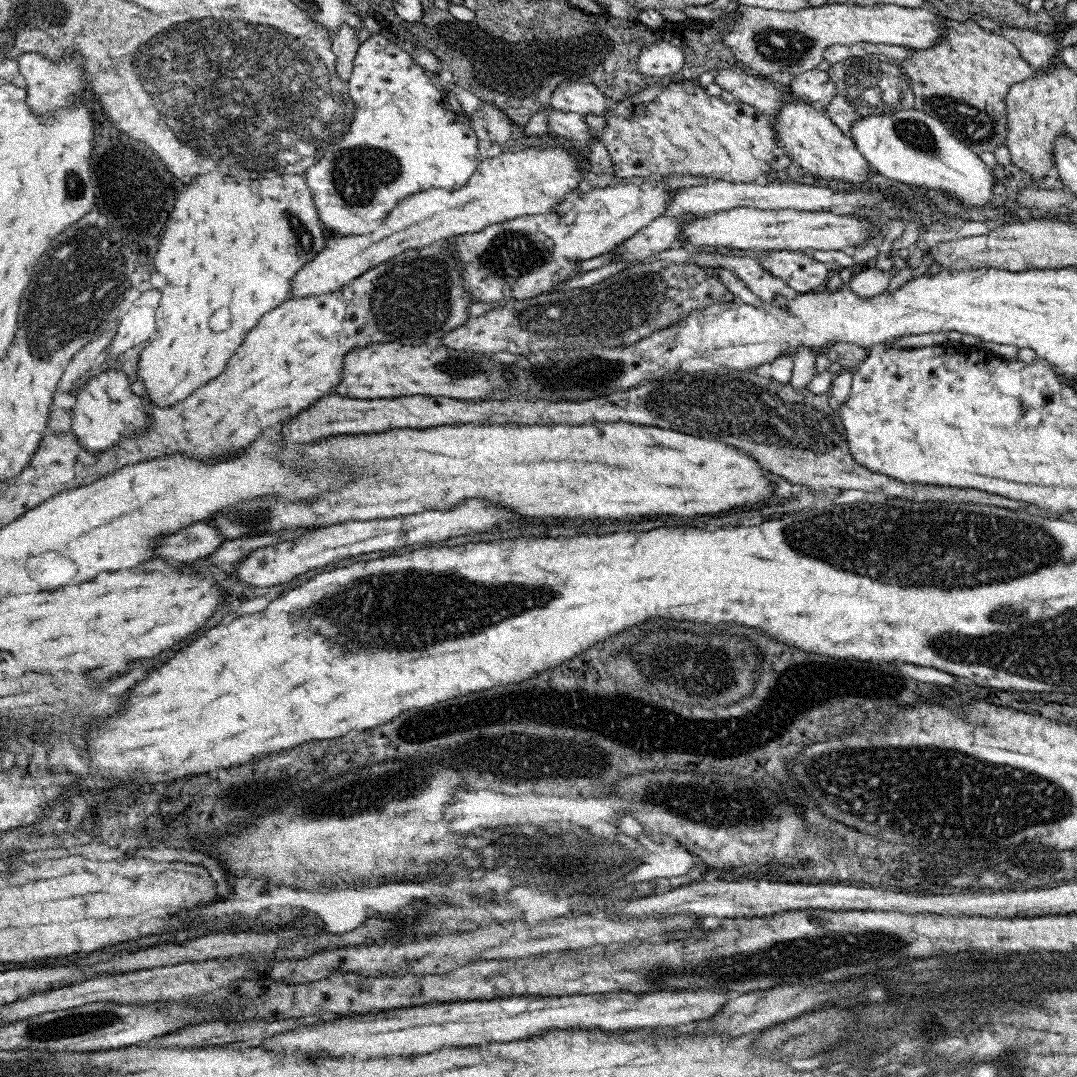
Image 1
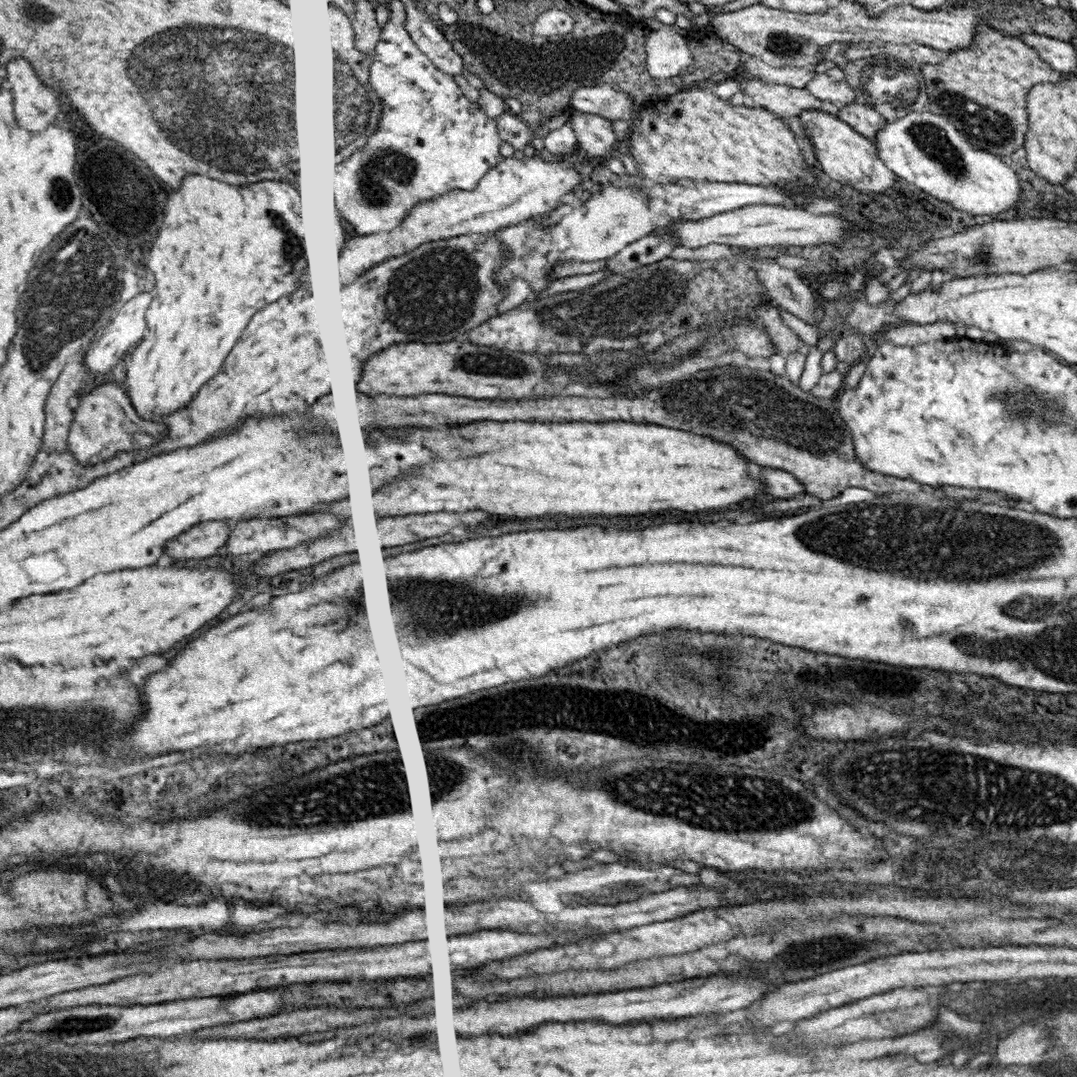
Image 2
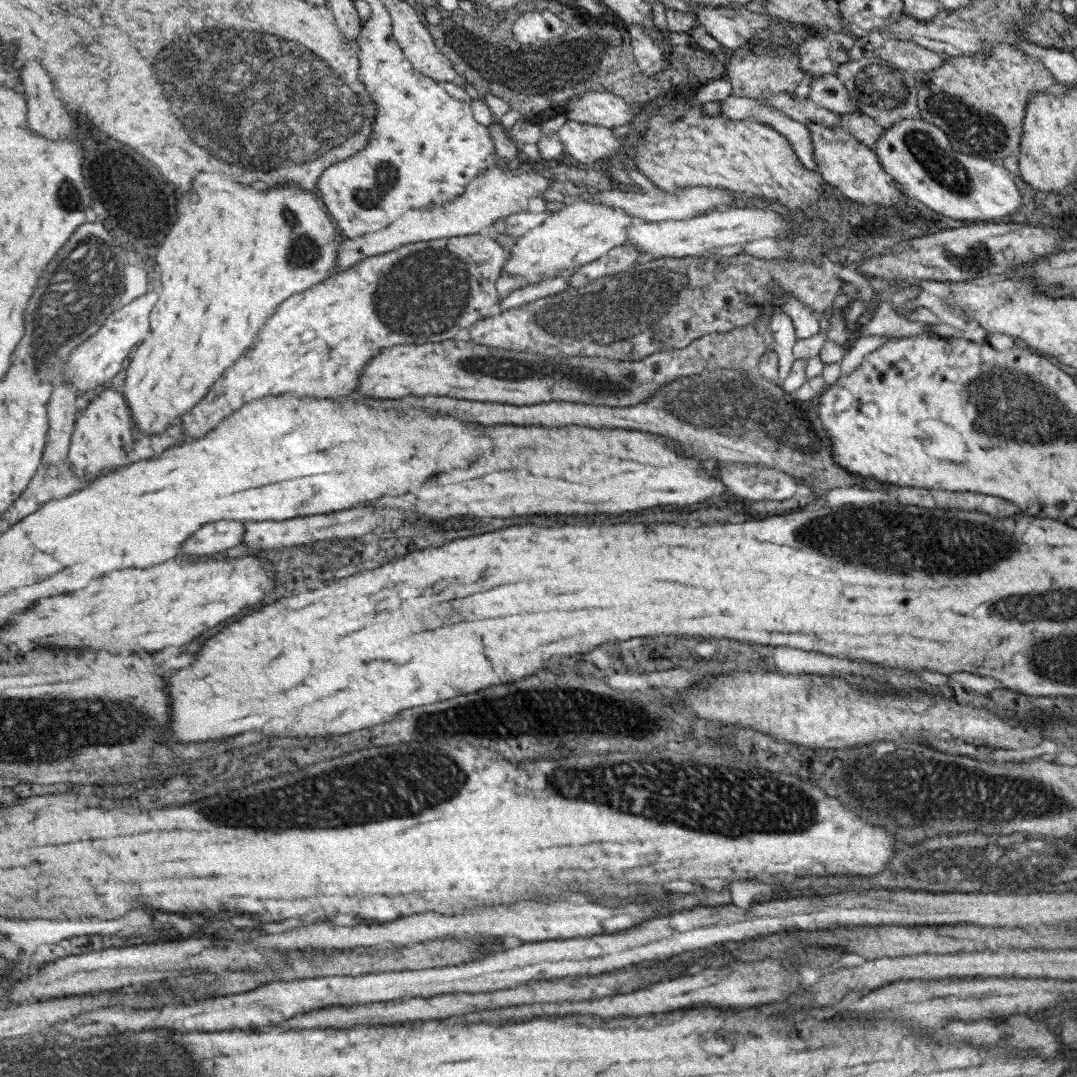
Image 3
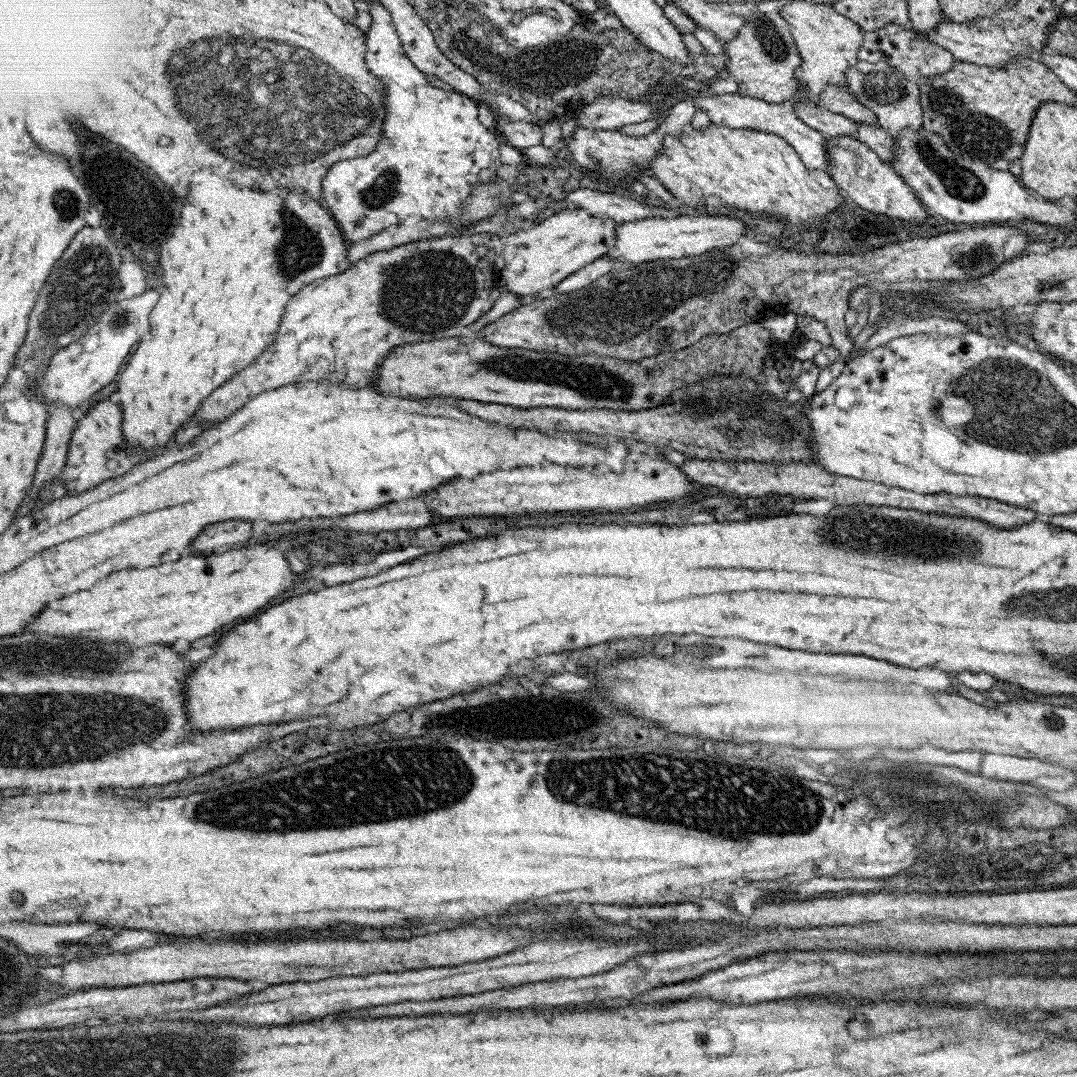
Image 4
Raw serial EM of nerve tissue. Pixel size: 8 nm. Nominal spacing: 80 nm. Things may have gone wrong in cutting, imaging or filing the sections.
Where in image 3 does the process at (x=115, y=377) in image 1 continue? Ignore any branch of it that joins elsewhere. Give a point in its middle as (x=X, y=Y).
(x=106, y=438)

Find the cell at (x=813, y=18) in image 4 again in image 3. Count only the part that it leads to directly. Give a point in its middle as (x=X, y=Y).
(x=826, y=48)

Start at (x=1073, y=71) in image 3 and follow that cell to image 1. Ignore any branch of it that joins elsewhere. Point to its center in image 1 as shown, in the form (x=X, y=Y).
(x=1041, y=52)

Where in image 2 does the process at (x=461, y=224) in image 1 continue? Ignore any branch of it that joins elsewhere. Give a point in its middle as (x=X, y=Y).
(x=518, y=187)

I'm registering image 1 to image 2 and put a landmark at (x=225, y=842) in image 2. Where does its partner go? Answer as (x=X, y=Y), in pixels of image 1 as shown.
(x=233, y=841)

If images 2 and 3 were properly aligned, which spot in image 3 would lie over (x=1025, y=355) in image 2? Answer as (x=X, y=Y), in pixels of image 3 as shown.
(x=1015, y=356)

